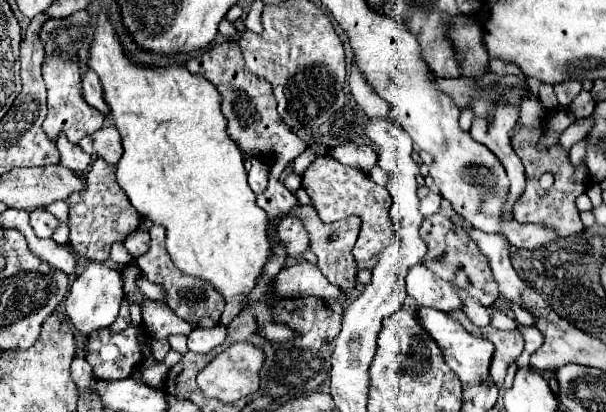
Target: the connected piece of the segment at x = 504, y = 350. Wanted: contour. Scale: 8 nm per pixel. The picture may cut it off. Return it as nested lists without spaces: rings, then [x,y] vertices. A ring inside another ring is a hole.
[[[462,311],[460,313],[450,313],[450,315],[456,321],[460,321],[466,327],[468,333],[484,337],[484,339],[488,339],[488,341],[492,341],[496,345],[496,351],[494,351],[494,357],[492,357],[492,367],[490,367],[490,377],[492,377],[492,381],[498,387],[502,387],[506,371],[508,371],[508,365],[512,361],[516,361],[516,357],[520,357],[520,353],[524,351],[524,339],[518,333],[518,329],[514,329],[514,331],[500,331],[500,329],[496,329],[492,325],[478,327],[478,325],[470,323],[468,317]]]

